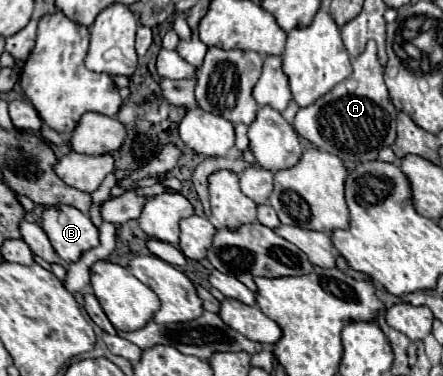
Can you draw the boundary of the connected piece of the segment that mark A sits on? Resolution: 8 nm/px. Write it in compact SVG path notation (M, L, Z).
M369 40L363 54L353 62L353 74L315 104L301 108L293 126L299 136L307 138L319 150L339 156L343 162L367 162L377 160L379 148L395 142L395 116L397 110L391 104L389 90L383 82L383 66L377 58L377 46Z

